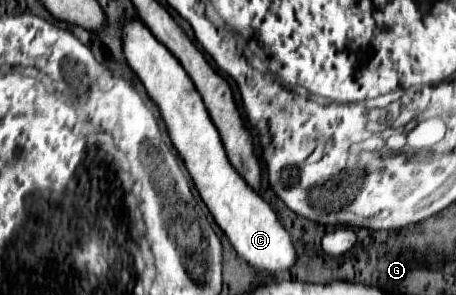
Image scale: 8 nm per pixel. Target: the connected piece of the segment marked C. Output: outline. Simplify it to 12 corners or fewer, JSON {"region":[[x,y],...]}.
{"region":[[137,21],[131,69],[203,203],[263,271],[295,263],[275,211],[231,169],[175,55]]}

